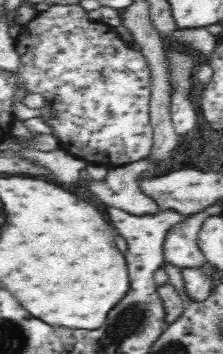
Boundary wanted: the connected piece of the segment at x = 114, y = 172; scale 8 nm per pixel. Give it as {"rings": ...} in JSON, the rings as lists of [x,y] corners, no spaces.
{"rings":[[[146,158],[124,166],[108,167],[104,179],[89,177],[84,181],[84,189],[102,203],[131,215],[156,215],[160,209],[139,186],[140,173],[149,167]]]}

